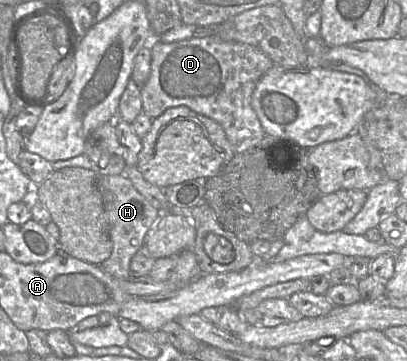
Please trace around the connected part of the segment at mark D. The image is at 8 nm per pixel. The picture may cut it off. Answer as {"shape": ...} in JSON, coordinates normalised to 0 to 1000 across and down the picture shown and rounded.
{"shape":[[[533,97],[423,119],[369,116],[369,211],[344,247],[354,319],[378,330],[415,299],[462,296],[538,341],[577,427],[651,382],[617,274],[636,219],[673,183],[654,150],[619,125],[550,114]]]}

